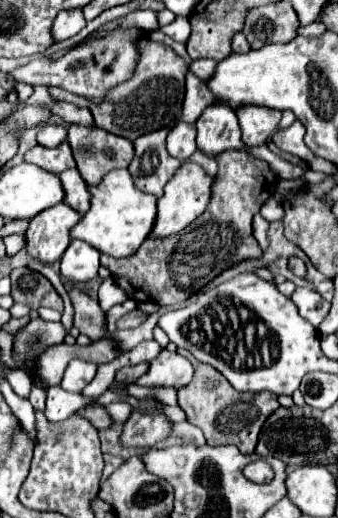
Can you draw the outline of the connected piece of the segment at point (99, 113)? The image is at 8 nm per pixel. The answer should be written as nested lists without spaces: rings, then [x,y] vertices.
[[[139,38],[139,60],[135,64],[133,76],[117,86],[113,86],[101,104],[93,104],[91,100],[71,94],[63,88],[51,88],[53,100],[73,102],[77,106],[93,110],[93,120],[97,128],[103,128],[111,134],[119,134],[127,140],[137,140],[143,134],[149,134],[153,130],[159,130],[167,126],[171,120],[179,118],[179,112],[183,108],[183,96],[185,96],[185,74],[189,70],[189,64],[173,52],[173,48],[153,42],[149,38]]]

